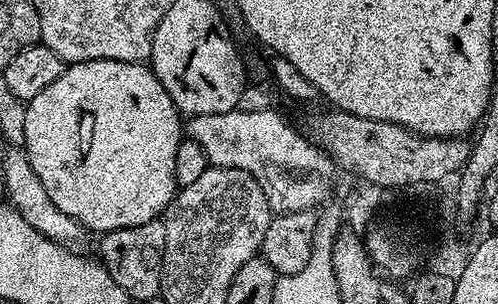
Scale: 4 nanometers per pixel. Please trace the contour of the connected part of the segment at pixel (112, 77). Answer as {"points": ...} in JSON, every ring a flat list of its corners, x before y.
{"points":[[90,60,80,64,67,64,63,73,57,78,57,82,45,86,45,90,41,90,37,98,26,101,25,105,25,140,22,147,26,151,33,170,37,170,37,178,41,178,41,186,49,190,49,198,53,198,53,206,57,206,61,214,73,218,78,224,83,225,84,229,91,231,92,228,95,234,102,234,129,226,141,226,150,220,160,219,166,213,177,191,173,162,177,158,179,141,185,136,185,124,173,98,169,98,165,86,161,86,161,82,146,63,130,64,116,60]]}

